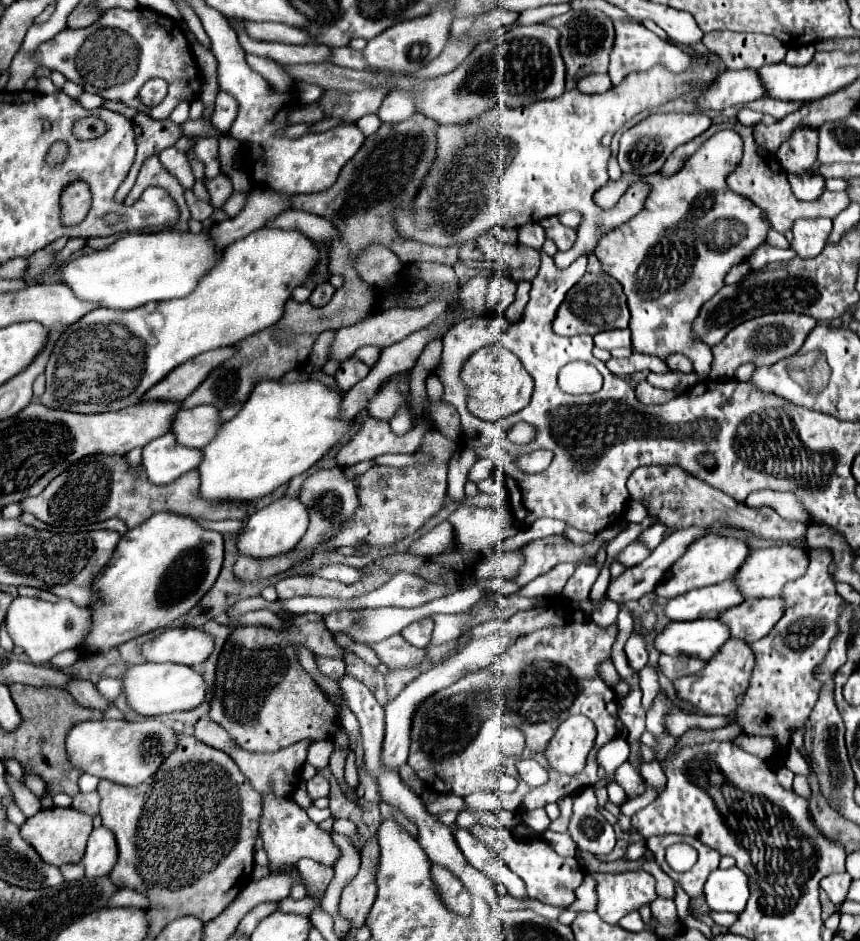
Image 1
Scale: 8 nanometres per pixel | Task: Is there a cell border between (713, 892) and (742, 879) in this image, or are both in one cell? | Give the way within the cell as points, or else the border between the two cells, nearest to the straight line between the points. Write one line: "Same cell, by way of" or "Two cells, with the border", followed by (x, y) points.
Same cell, by way of (718, 892)

